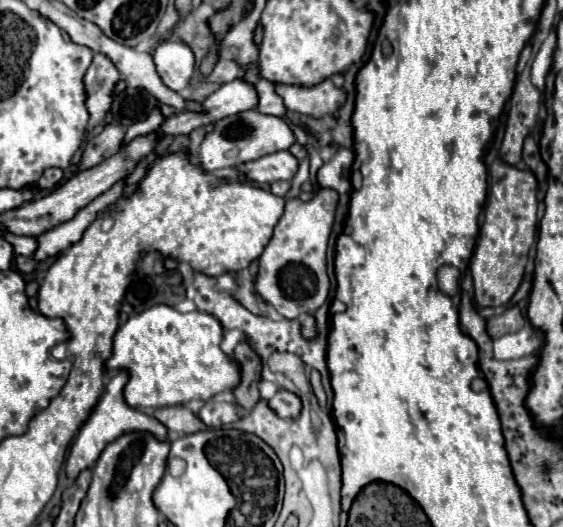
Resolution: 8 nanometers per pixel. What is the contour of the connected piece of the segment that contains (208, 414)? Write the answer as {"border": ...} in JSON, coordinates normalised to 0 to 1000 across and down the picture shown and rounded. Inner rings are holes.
{"border":[[[362,765],[362,772],[352,780],[352,795],[366,810],[394,810],[405,803],[416,803],[426,795],[426,772],[416,765]]]}

